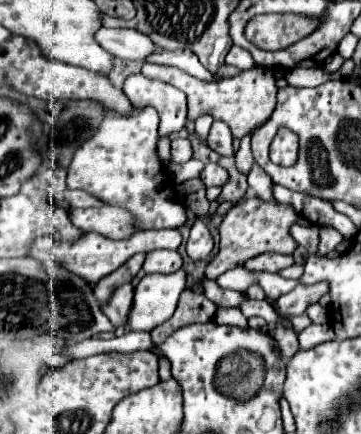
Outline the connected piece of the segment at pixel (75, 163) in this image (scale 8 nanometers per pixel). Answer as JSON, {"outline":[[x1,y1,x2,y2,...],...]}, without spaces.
{"outline":[[150,106,142,108,140,114,132,116,120,116,108,108,104,108,104,120,100,122,94,136,90,136,72,156,66,172,66,184,68,188,78,188,94,198,102,200,108,206,120,206,128,210,134,216,134,228,136,230,178,230,186,224,186,204,178,202,178,194,174,190,174,182,168,178,166,168,160,166,158,154,156,154,156,142,158,142,158,112]]}

